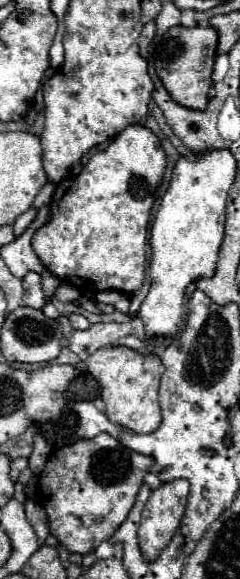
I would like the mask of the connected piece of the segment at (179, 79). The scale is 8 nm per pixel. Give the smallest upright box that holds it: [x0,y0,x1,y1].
[156,27,218,109]

